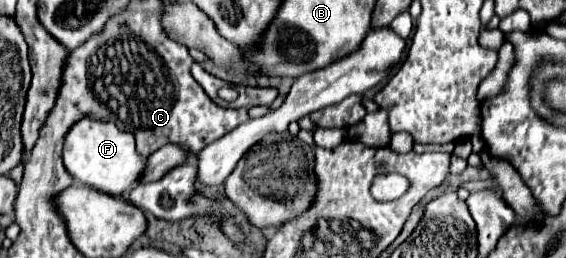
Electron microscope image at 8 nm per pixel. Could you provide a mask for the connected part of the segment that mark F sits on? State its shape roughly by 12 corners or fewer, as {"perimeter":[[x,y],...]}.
{"perimeter":[[83,118],[63,160],[75,180],[115,196],[147,156],[115,122]]}

